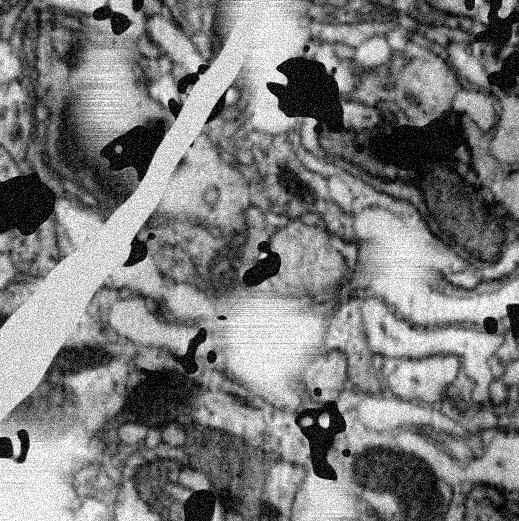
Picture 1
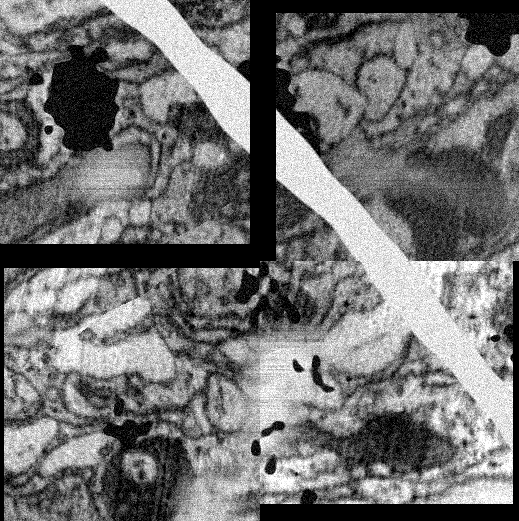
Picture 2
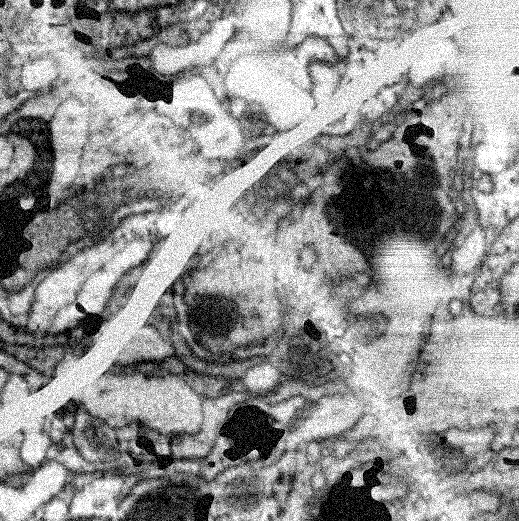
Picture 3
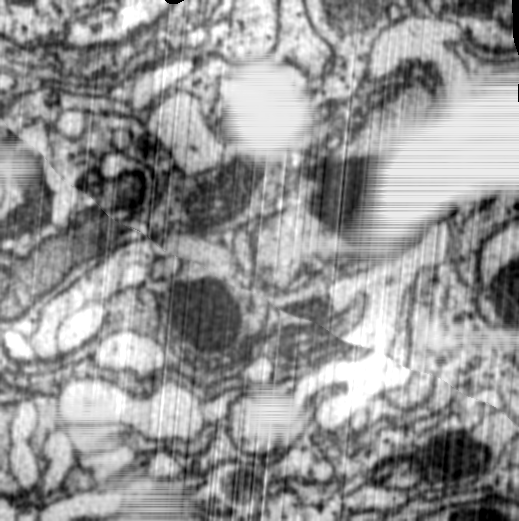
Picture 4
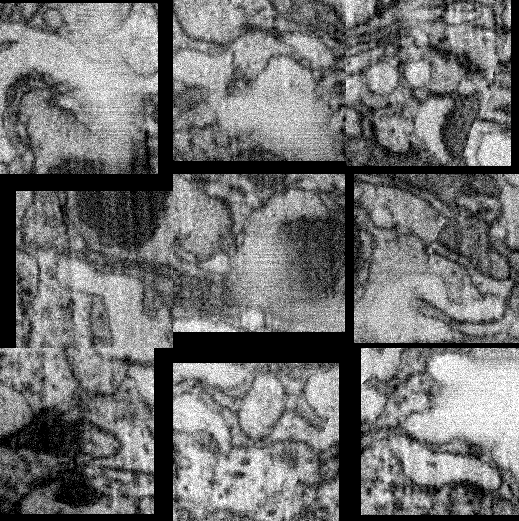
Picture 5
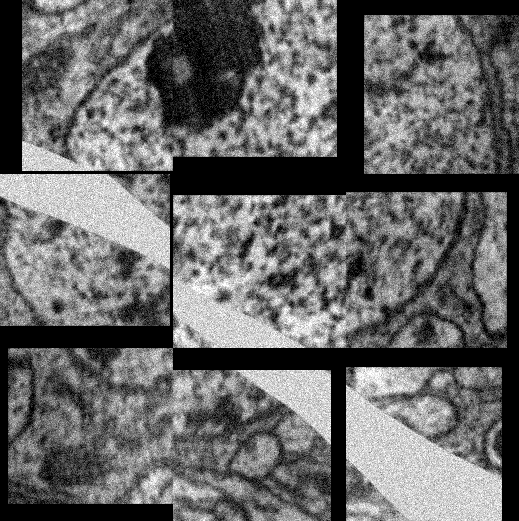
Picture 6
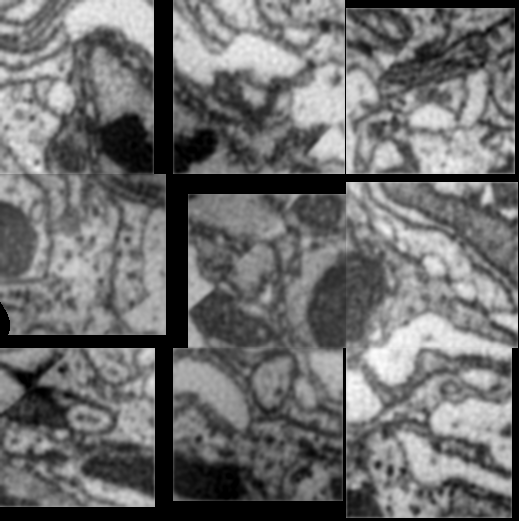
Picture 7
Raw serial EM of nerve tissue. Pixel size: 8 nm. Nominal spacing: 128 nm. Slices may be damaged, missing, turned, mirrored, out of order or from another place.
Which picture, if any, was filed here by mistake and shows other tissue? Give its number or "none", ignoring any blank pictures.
6

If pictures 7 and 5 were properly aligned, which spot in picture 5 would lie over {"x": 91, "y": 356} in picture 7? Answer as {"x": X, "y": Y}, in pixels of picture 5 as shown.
{"x": 75, "y": 382}

